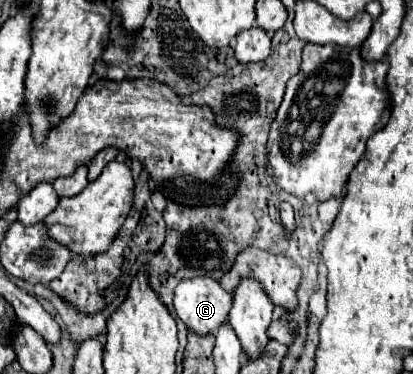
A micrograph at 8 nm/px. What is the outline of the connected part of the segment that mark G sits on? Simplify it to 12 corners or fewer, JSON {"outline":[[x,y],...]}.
{"outline":[[215,279],[175,287],[173,307],[189,331],[215,333],[233,297]]}

